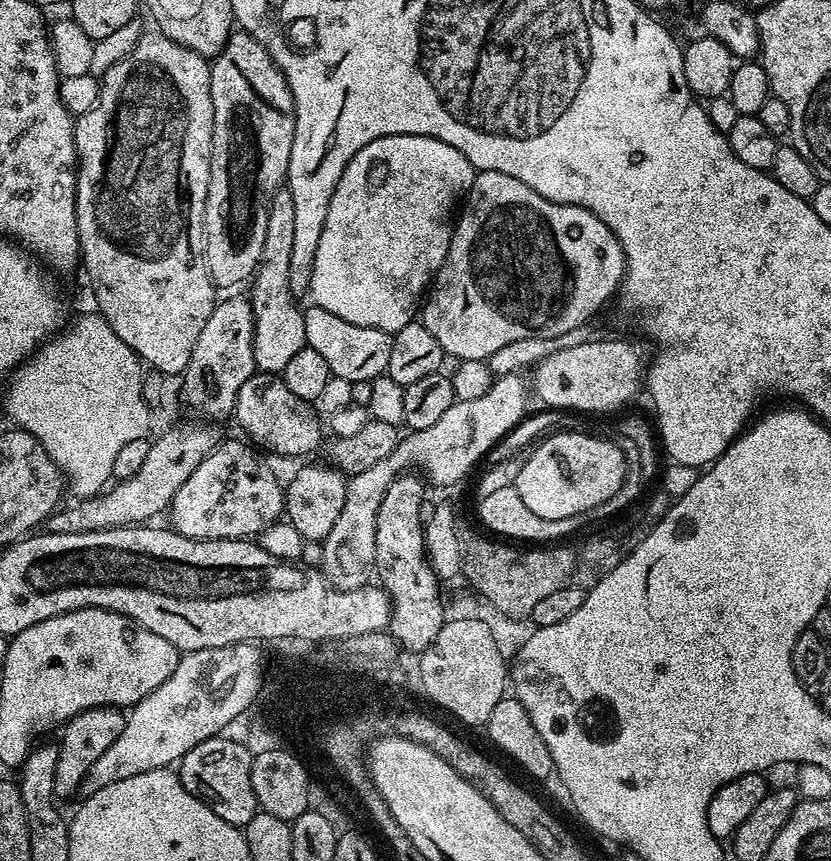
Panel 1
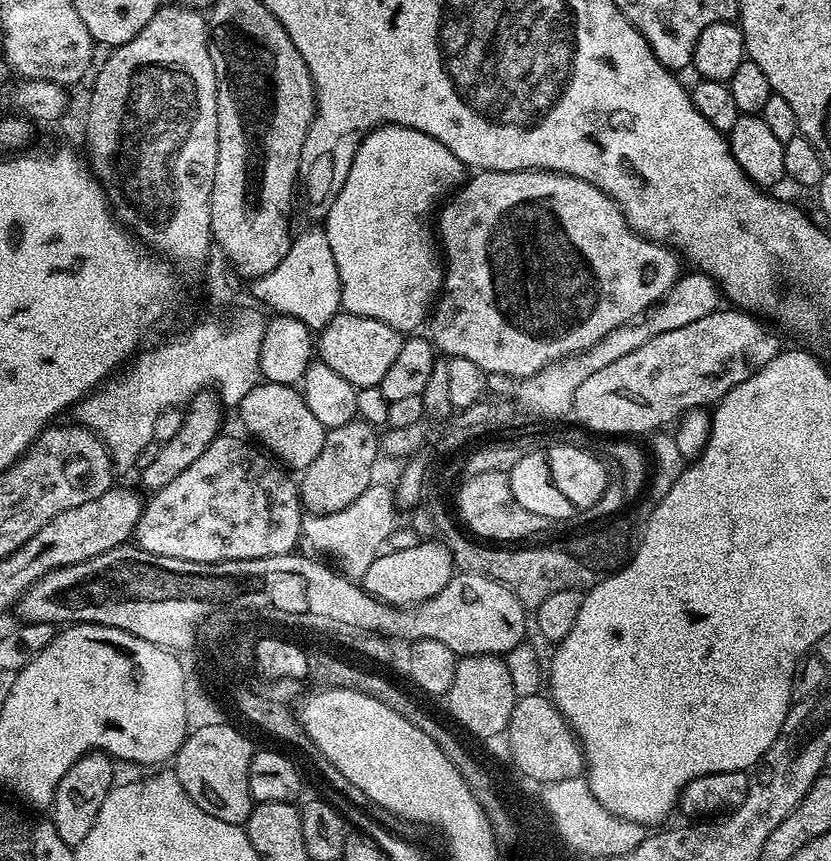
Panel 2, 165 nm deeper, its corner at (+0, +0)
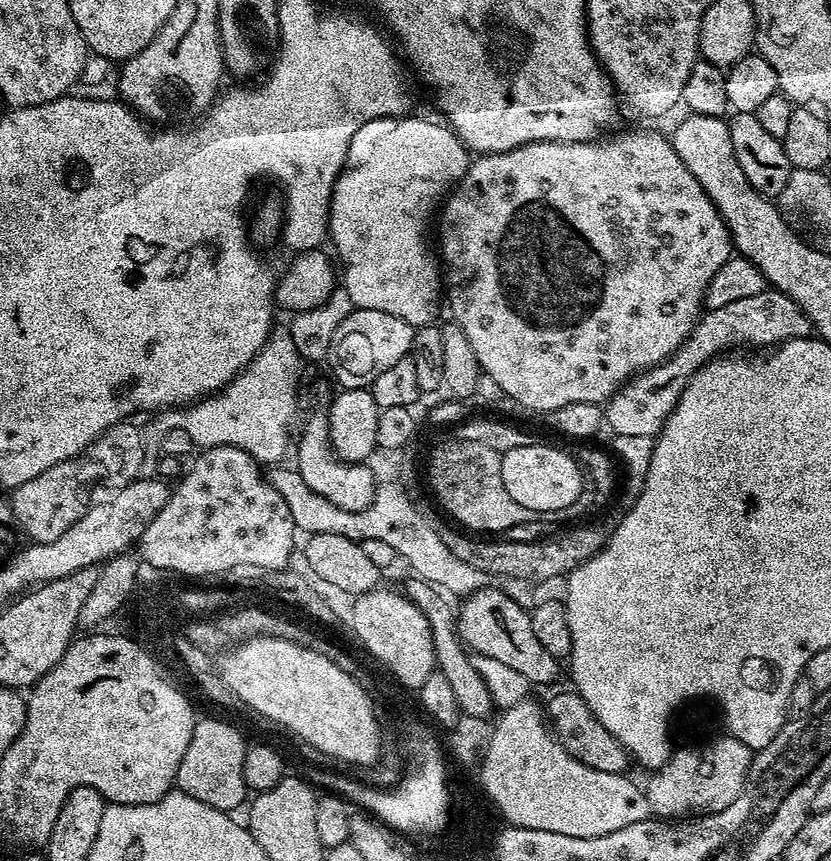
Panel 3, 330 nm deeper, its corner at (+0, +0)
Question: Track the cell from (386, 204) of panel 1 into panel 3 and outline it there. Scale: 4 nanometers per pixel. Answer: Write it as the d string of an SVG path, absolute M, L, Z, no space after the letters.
M409 114L401 118L389 118L386 120L372 120L367 127L368 153L364 156L361 164L353 163L345 167L340 173L335 184L332 186L332 201L330 202L330 214L328 215L328 232L330 233L330 244L336 247L340 260L344 263L342 268L342 286L349 292L353 305L356 308L366 310L382 310L382 314L394 314L394 318L402 318L402 322L413 326L423 326L433 323L442 312L442 268L438 263L437 253L428 245L428 223L433 223L442 201L451 193L452 189L460 183L460 179L466 174L470 163L468 147L456 137L456 133L448 127L447 123L435 124L432 120L419 120L416 114Z

